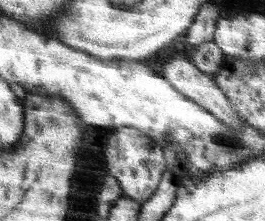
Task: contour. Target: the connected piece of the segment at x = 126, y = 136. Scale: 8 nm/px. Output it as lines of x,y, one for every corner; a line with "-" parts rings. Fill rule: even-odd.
120,127
112,131
112,137
106,143
106,166
111,177
118,180
123,196
144,204
161,185
161,179
168,170
164,151
146,132
134,128

